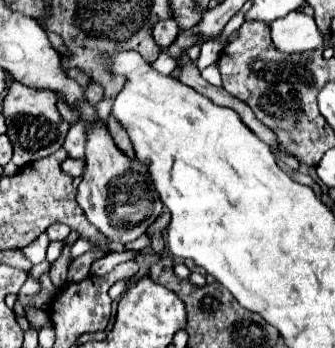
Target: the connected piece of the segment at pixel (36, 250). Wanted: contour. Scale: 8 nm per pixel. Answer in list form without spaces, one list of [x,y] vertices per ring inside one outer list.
[[[41,234],[35,242],[31,242],[27,248],[23,248],[23,254],[31,264],[39,264],[45,260],[45,250],[49,246],[49,238]]]

